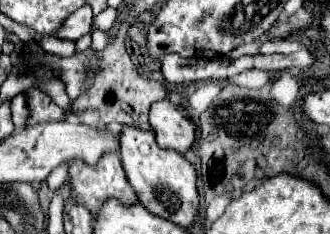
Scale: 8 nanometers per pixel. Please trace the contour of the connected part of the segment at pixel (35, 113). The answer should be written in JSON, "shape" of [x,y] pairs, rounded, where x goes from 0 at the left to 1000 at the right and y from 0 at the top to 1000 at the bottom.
{"shape":[[[94,376],[82,410],[88,410],[88,462],[94,462],[94,504],[88,504],[82,530],[106,530],[106,521],[167,521],[167,513],[191,513],[197,504],[197,470],[179,462],[118,376]]]}

